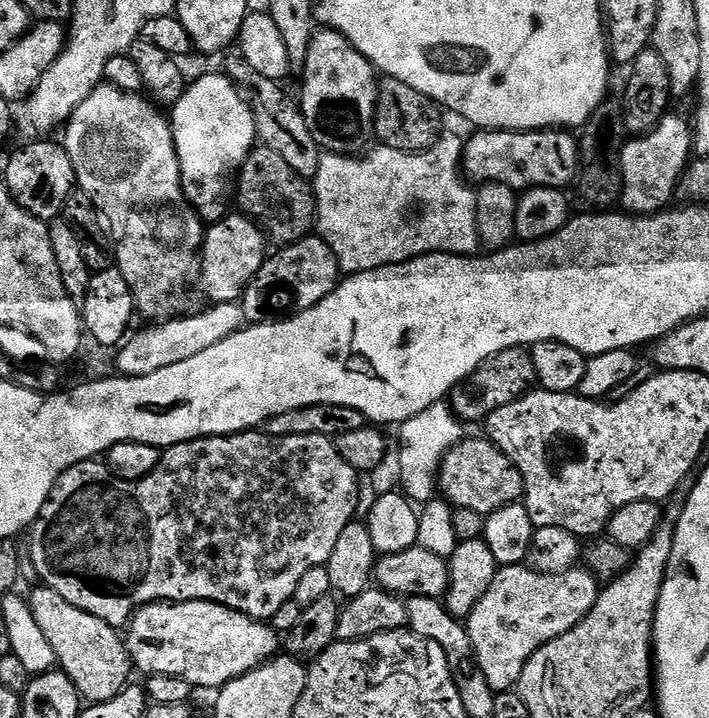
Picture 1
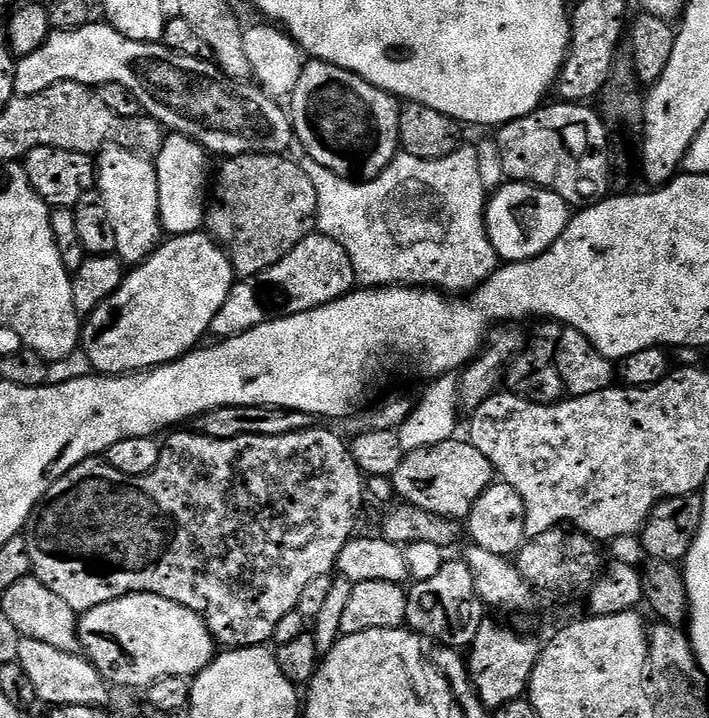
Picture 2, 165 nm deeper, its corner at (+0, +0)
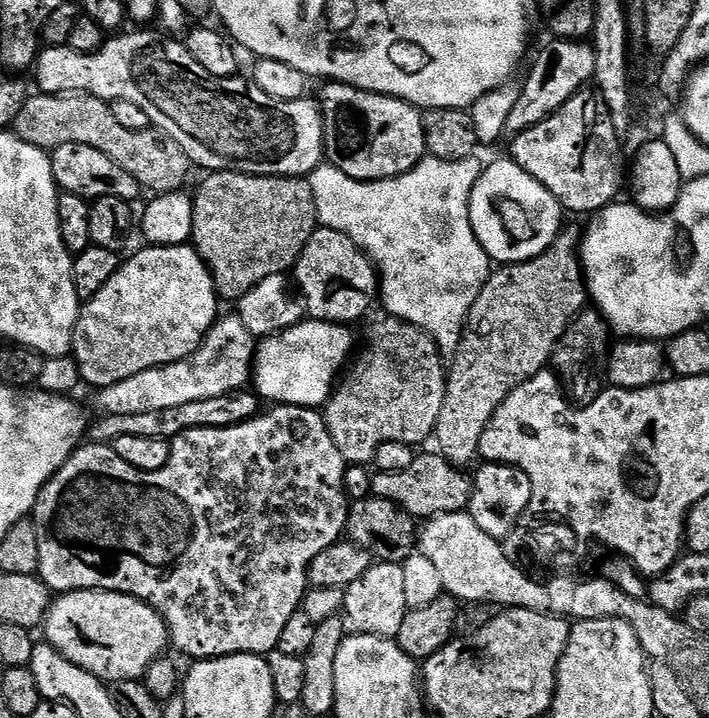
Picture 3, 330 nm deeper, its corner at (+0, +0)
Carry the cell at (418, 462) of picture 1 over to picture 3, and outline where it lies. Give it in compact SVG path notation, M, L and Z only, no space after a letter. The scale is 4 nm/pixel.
M425 158L411 172L407 172L401 176L395 176L389 180L355 180L347 176L342 170L338 170L333 164L324 162L306 178L314 194L317 221L325 228L338 230L338 234L346 234L346 238L354 241L365 252L368 259L375 264L378 273L378 300L381 305L384 303L385 309L383 311L387 315L397 316L399 320L405 320L421 328L436 343L440 355L445 358L455 356L460 345L460 339L464 333L464 324L468 321L468 315L474 306L474 298L478 298L482 286L488 281L488 277L494 271L493 261L489 259L486 250L479 244L479 240L474 234L474 227L471 225L471 190L475 183L478 182L482 171L482 164L478 161L479 159L476 158L466 160L434 160Z

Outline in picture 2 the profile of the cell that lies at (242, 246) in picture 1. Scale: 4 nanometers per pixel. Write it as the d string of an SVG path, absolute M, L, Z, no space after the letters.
M203 231L191 232L185 236L173 236L165 239L160 247L144 261L143 264L137 264L125 275L124 281L118 286L118 290L114 294L110 294L110 298L106 298L106 302L102 302L92 311L82 324L82 352L88 355L88 360L92 363L91 371L101 376L131 376L134 372L146 372L149 368L161 368L164 364L173 364L175 360L180 360L187 356L201 343L200 340L206 337L212 331L212 323L214 322L214 314L218 314L218 310L222 310L222 306L226 302L226 298L230 294L234 283L234 273L232 271L232 260L228 257L227 251L221 245L212 239L211 235L205 234Z

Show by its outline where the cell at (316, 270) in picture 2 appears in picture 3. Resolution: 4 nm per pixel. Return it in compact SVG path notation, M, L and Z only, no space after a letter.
M323 226L317 227L316 231L312 233L310 242L306 242L306 246L302 250L302 254L298 258L296 267L294 269L294 284L298 289L299 295L302 297L304 302L304 307L306 309L307 315L314 320L325 320L331 324L343 324L345 326L355 325L355 320L360 320L368 311L372 308L372 303L375 305L378 300L378 273L375 264L368 259L368 256L363 250L359 248L357 244L354 243L350 238L346 238L346 234L338 234L338 230L330 230Z

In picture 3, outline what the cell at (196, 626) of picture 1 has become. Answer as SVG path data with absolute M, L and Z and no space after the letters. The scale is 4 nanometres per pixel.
M85 588L79 592L65 592L57 595L49 603L48 613L42 625L43 639L61 652L74 666L82 666L99 680L115 682L117 680L140 680L144 671L165 655L164 647L170 644L168 627L164 619L149 604L143 604L138 598L121 592L101 592L95 588Z

